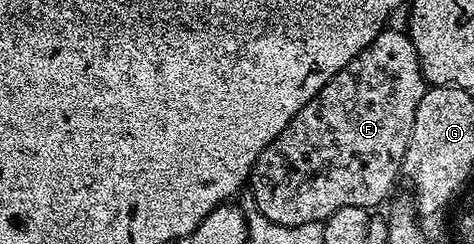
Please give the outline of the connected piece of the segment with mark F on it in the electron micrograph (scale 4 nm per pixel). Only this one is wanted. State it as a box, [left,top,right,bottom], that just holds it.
[247,28,427,226]

